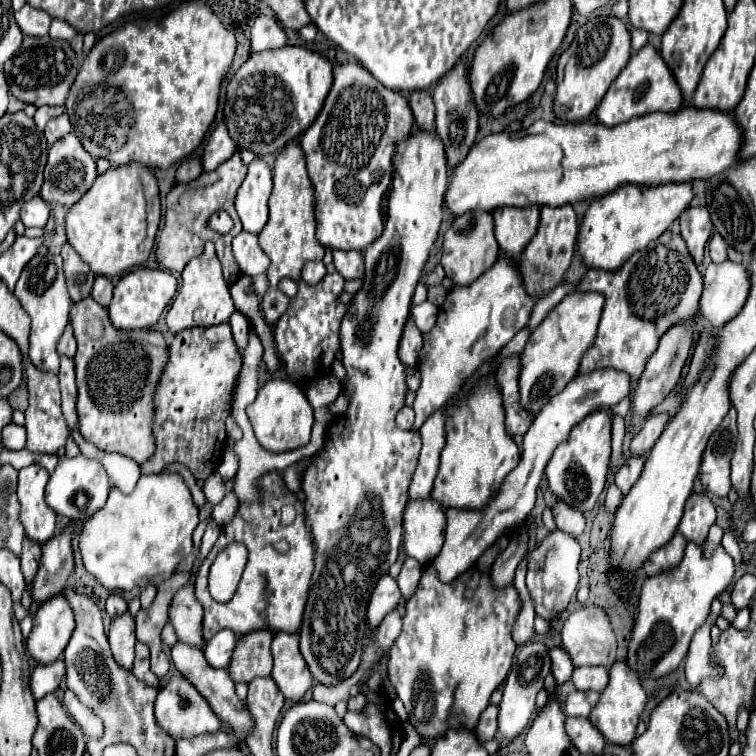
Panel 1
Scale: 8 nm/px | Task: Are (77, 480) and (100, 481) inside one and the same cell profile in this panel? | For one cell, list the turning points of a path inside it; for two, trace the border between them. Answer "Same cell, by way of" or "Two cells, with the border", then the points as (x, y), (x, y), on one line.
Same cell, by way of (90, 486)

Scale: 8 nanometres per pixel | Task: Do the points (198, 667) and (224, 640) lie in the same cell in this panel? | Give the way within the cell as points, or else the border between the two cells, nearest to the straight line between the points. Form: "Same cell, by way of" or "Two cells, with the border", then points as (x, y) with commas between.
Two cells, with the border (203, 651), (204, 656), (207, 658), (208, 664), (211, 664), (214, 668), (217, 669), (227, 668)

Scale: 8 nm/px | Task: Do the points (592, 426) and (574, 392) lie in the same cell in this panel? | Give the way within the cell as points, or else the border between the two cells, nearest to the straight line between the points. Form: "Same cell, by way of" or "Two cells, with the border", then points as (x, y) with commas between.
Two cells, with the border (550, 461), (554, 450), (568, 438), (574, 426), (579, 426), (580, 422), (583, 422), (584, 418), (588, 417), (588, 414), (599, 409), (610, 410)

